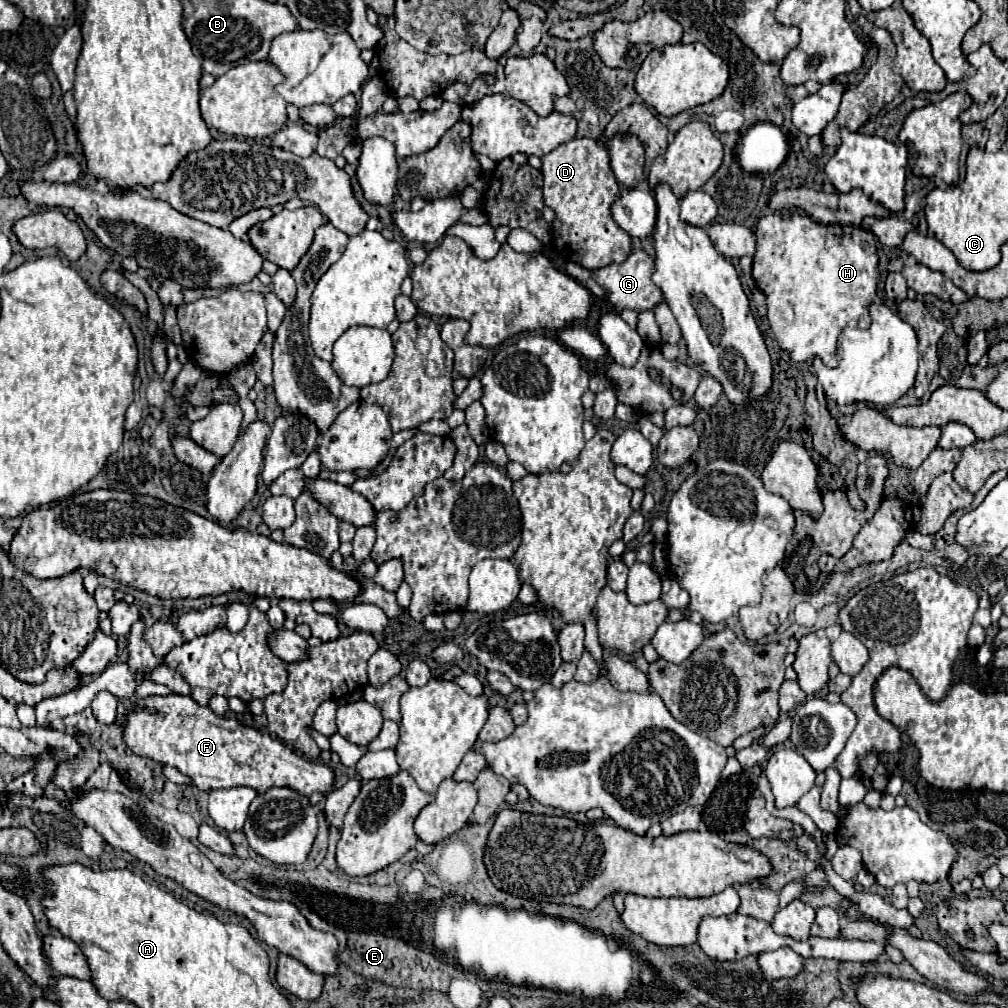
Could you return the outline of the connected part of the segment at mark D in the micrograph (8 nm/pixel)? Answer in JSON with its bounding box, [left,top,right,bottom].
[542,138,630,270]

